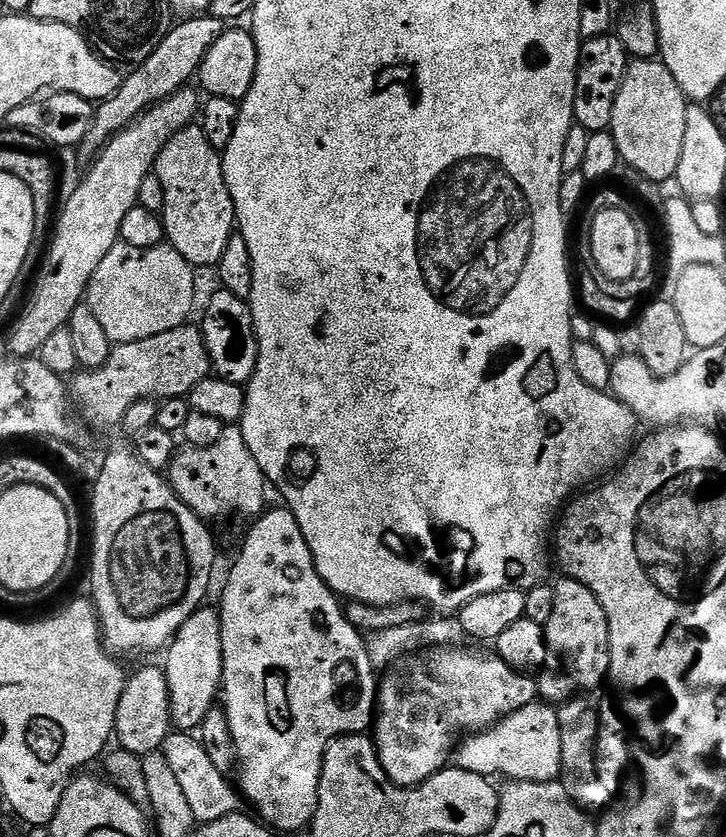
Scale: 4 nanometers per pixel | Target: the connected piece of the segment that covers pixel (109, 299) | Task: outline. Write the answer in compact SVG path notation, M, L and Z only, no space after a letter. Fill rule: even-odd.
M118 242L102 258L98 270L94 270L94 278L88 283L86 303L94 310L98 323L106 330L106 338L112 345L129 344L146 338L154 338L158 334L166 334L166 330L181 328L189 323L192 307L196 304L196 276L192 265L170 246L159 248L139 248Z

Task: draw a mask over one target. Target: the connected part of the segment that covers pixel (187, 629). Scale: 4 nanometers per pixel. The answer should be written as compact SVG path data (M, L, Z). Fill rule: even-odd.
M201 607L178 630L166 649L168 661L162 664L168 683L172 722L177 729L195 733L212 708L217 707L224 682L224 655L220 614L215 607Z

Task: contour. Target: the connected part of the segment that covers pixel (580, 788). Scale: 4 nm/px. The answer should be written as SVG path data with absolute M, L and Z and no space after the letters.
M580 696L565 701L558 709L559 733L562 741L562 766L559 783L577 807L589 814L600 814L610 803L610 788L598 770L596 761L597 738L600 736L600 716L597 705L590 698Z

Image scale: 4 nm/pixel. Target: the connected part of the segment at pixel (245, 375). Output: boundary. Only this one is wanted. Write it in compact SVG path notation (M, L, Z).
M216 290L204 308L202 331L212 372L226 382L247 385L258 366L258 338L254 334L254 318L247 300L223 290Z

